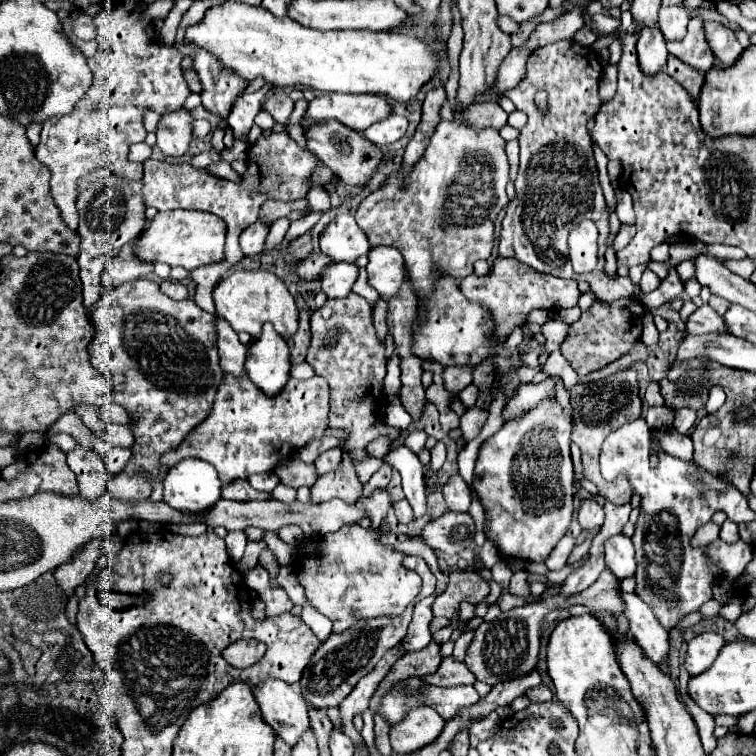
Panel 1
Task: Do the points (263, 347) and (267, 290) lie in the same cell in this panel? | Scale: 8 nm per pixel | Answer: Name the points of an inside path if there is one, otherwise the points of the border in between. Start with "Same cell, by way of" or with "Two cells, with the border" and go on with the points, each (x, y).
Two cells, with the border (253, 338), (258, 339), (261, 336), (264, 324), (270, 323), (275, 328), (275, 331), (279, 333), (281, 337), (284, 337), (286, 340)

